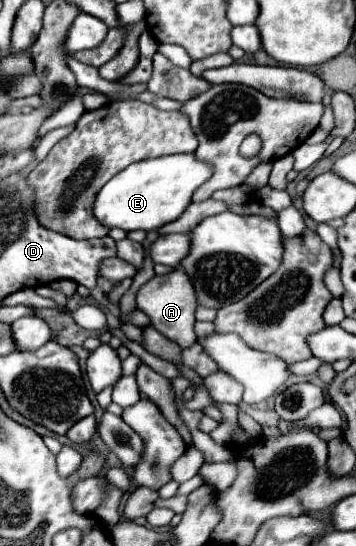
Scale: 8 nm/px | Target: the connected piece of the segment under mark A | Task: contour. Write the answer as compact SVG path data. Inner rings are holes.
M171 271L167 275L155 275L137 291L135 303L137 303L137 309L141 309L151 319L151 325L167 339L175 341L181 347L189 347L197 341L197 335L193 331L195 309L197 309L195 293L191 293L191 281L187 279L185 273Z

